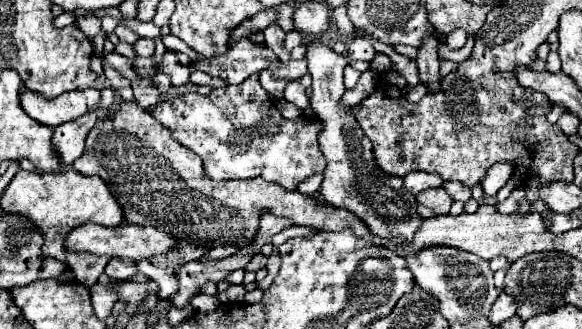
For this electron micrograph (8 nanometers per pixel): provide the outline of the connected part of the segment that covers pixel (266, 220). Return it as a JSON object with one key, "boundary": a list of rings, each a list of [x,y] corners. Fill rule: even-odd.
{"boundary":[[[270,212],[260,214],[260,228],[258,228],[258,234],[256,234],[252,246],[256,246],[256,252],[260,252],[264,244],[270,244],[272,242],[272,236],[274,234],[278,234],[284,228],[290,228],[290,226],[292,226],[292,222],[282,222],[282,218],[272,216]]]}

